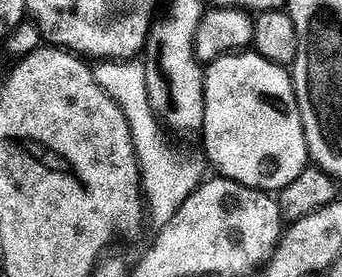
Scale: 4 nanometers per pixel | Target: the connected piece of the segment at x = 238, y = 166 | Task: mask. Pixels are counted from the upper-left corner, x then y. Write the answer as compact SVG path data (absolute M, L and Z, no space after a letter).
M256 52L225 54L209 63L205 71L205 88L206 115L200 136L206 141L206 154L218 165L217 173L221 177L231 178L253 190L281 192L307 170L310 149L298 98L294 95L294 80L287 67L269 62Z

